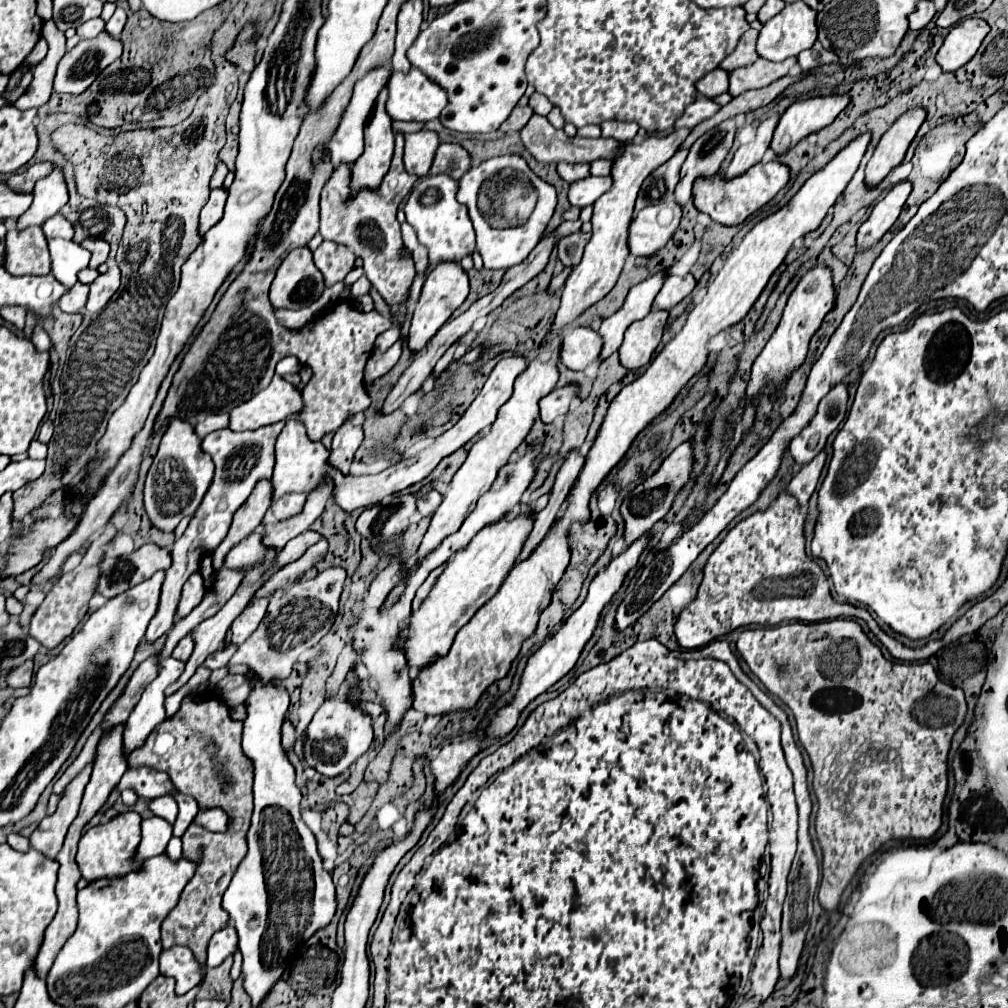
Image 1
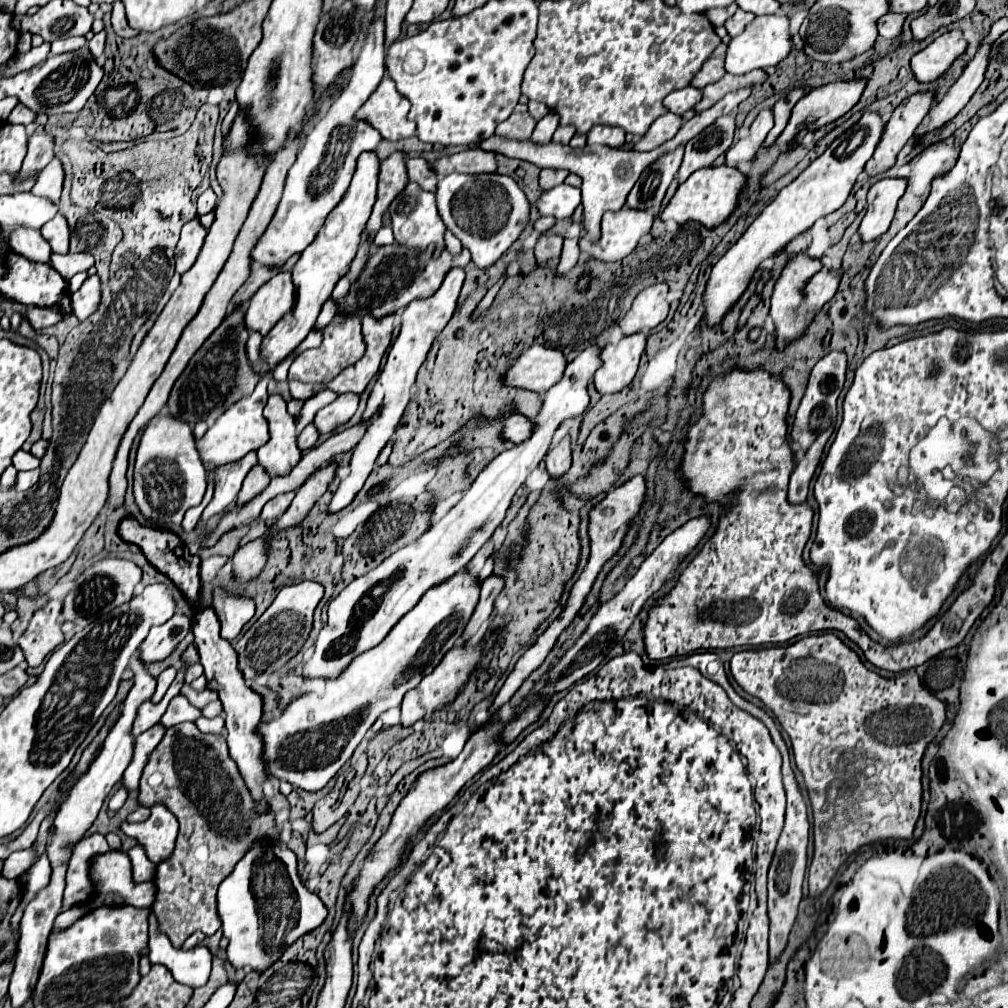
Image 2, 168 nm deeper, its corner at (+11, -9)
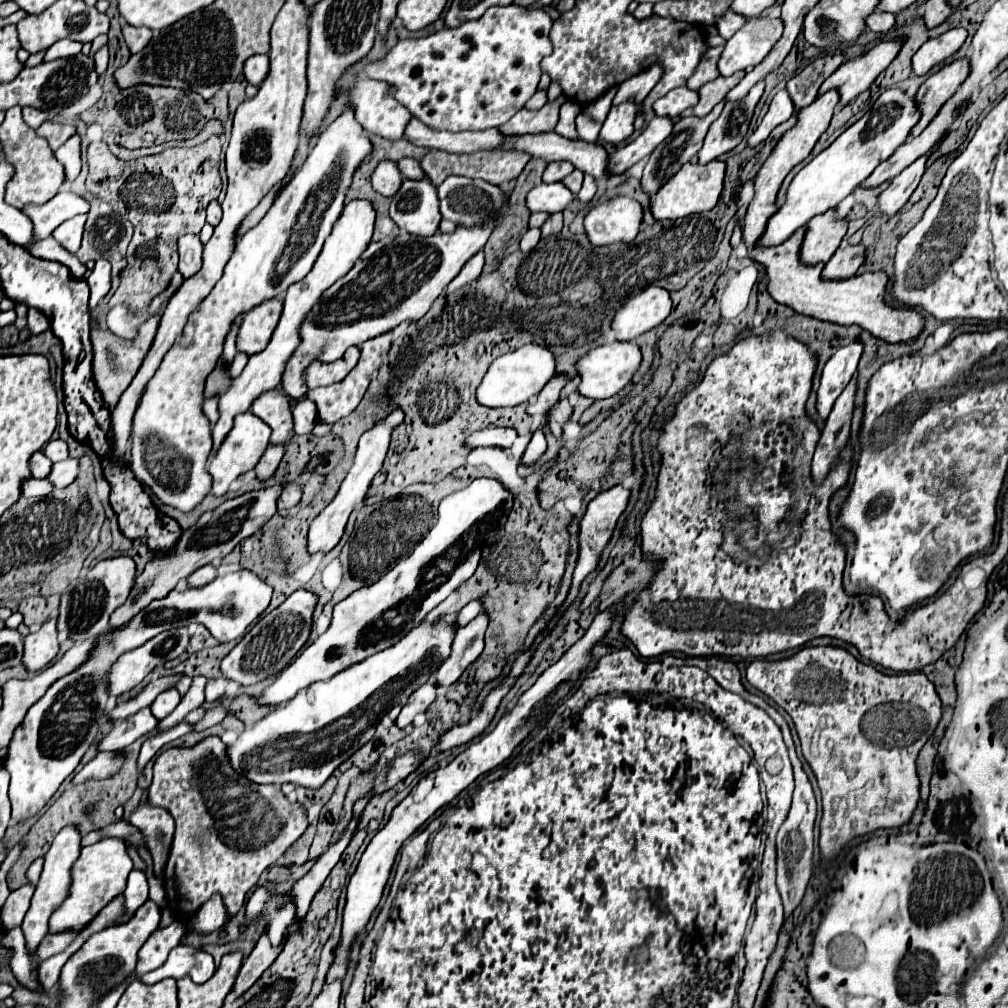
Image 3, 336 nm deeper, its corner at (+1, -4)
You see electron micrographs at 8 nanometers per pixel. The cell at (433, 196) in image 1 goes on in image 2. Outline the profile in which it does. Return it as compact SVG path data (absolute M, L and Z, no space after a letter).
M409 182L403 192L391 202L389 206L389 216L391 216L391 228L393 228L393 236L399 244L403 246L419 246L419 248L427 248L429 244L435 244L439 248L443 248L443 232L447 230L437 206L435 206L435 194L433 192L425 192L421 190L421 186L417 186L415 182Z

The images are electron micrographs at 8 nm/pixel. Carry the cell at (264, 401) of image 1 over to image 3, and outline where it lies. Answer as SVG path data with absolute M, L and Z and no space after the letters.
M245 411L245 413L235 417L233 429L227 433L225 441L221 443L221 447L217 449L217 453L215 453L215 457L213 457L211 465L209 465L209 473L213 477L213 495L215 497L225 495L229 485L241 473L253 469L259 463L265 449L269 447L269 439L271 439L271 427L265 421L261 421L261 417L257 417L253 411Z

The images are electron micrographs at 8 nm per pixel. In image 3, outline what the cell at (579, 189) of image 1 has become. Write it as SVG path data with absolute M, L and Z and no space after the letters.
M543 183L527 195L527 207L531 211L547 211L547 213L557 213L565 211L573 203L575 195L569 191L563 183Z

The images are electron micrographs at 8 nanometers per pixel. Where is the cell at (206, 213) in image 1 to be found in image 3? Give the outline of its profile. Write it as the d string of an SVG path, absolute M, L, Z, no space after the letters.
M183 235L177 245L179 245L179 271L187 279L201 269L203 243L199 235Z

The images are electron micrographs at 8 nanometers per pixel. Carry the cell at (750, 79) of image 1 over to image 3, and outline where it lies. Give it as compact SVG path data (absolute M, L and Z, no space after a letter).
M739 71L739 73L733 73L733 75L729 75L729 77L717 77L715 81L703 85L703 87L699 89L699 95L701 95L699 103L697 103L695 107L687 109L683 115L703 117L703 115L711 113L711 109L713 109L719 101L723 101L723 97L725 97L743 77L745 77L745 71Z

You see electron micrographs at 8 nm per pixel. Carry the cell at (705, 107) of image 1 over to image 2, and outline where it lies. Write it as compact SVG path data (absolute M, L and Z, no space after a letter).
M671 112L663 114L661 118L657 118L657 120L653 122L653 126L645 132L645 136L641 136L641 140L637 140L637 142L631 146L631 150L649 152L649 150L653 150L653 148L659 148L661 144L665 144L667 140L671 140L671 138L677 134L677 130L681 128L681 124L683 124L681 116L671 114Z

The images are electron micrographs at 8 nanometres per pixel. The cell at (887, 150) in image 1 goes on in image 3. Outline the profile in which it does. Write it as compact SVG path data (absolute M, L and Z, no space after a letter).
M955 59L953 63L945 65L941 71L933 73L917 91L915 95L915 103L919 109L919 121L917 125L911 129L909 137L919 135L929 123L931 119L937 115L937 111L941 109L941 105L957 91L957 87L965 81L969 73L969 61L967 59Z

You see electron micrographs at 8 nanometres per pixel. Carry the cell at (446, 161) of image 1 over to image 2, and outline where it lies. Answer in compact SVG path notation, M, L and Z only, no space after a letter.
M407 158L405 166L407 166L407 176L411 182L417 182L423 190L435 192L437 176L423 158Z

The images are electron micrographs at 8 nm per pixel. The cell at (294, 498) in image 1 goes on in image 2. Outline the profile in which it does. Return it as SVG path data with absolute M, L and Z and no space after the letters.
M287 492L287 494L279 494L279 496L275 496L271 502L267 502L267 506L263 508L263 512L261 512L261 518L263 520L273 520L273 518L279 518L287 508L289 508L289 504L291 504L291 500L293 500L293 492Z

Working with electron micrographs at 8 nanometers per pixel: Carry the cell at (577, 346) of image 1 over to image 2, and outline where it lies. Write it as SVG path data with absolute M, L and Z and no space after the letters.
M531 346L503 374L503 384L517 390L543 392L563 378L565 356L557 348Z

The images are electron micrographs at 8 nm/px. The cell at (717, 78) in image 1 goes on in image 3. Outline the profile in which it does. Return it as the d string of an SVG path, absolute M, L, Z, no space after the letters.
M679 87L663 95L659 101L655 101L655 113L679 117L687 107L693 107L697 101L699 101L697 91L691 91L689 87Z

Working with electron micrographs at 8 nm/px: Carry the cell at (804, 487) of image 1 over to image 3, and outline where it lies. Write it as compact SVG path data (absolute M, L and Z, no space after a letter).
M857 375L849 381L845 391L839 395L839 399L833 405L833 411L829 419L825 421L825 427L821 431L813 463L811 463L811 479L813 485L821 485L837 459L839 451L845 447L851 431L851 413L853 413L853 397L857 387Z

